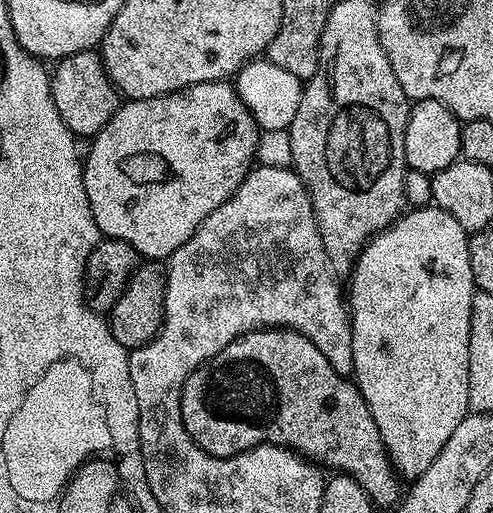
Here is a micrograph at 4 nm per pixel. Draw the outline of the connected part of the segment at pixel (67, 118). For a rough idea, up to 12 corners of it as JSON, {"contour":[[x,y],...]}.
{"contour":[[95,50],[50,75],[54,105],[77,137],[95,137],[122,96]]}

